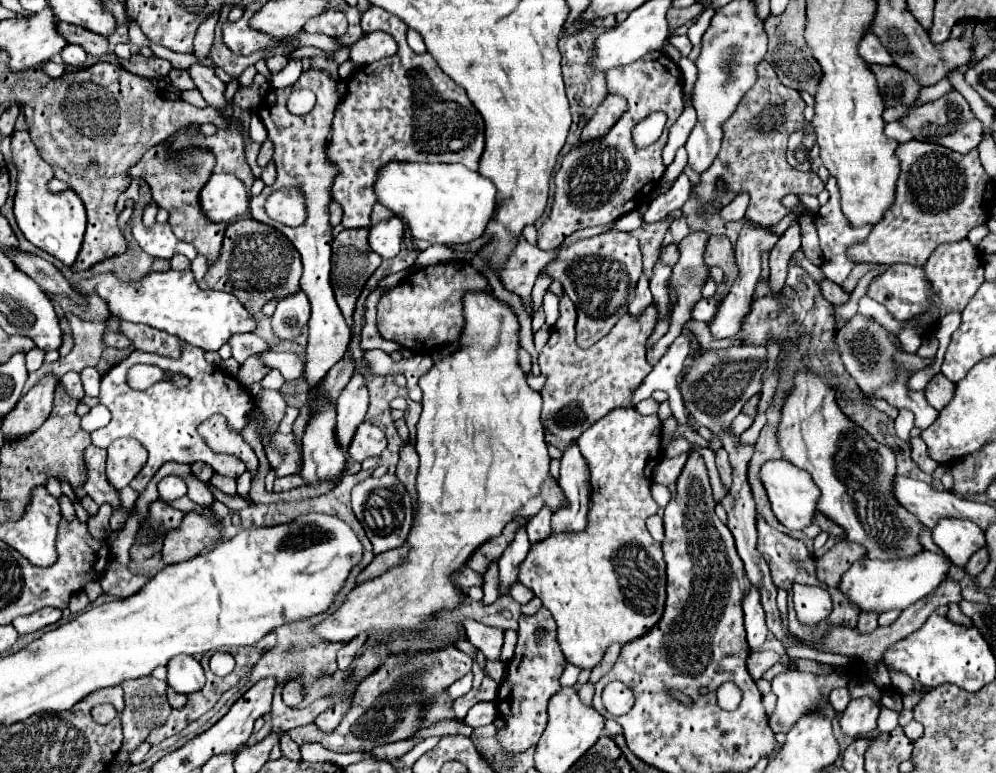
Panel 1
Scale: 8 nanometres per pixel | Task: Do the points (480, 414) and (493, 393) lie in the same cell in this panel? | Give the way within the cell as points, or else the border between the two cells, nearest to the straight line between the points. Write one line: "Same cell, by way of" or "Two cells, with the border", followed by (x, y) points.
Same cell, by way of (485, 404)

